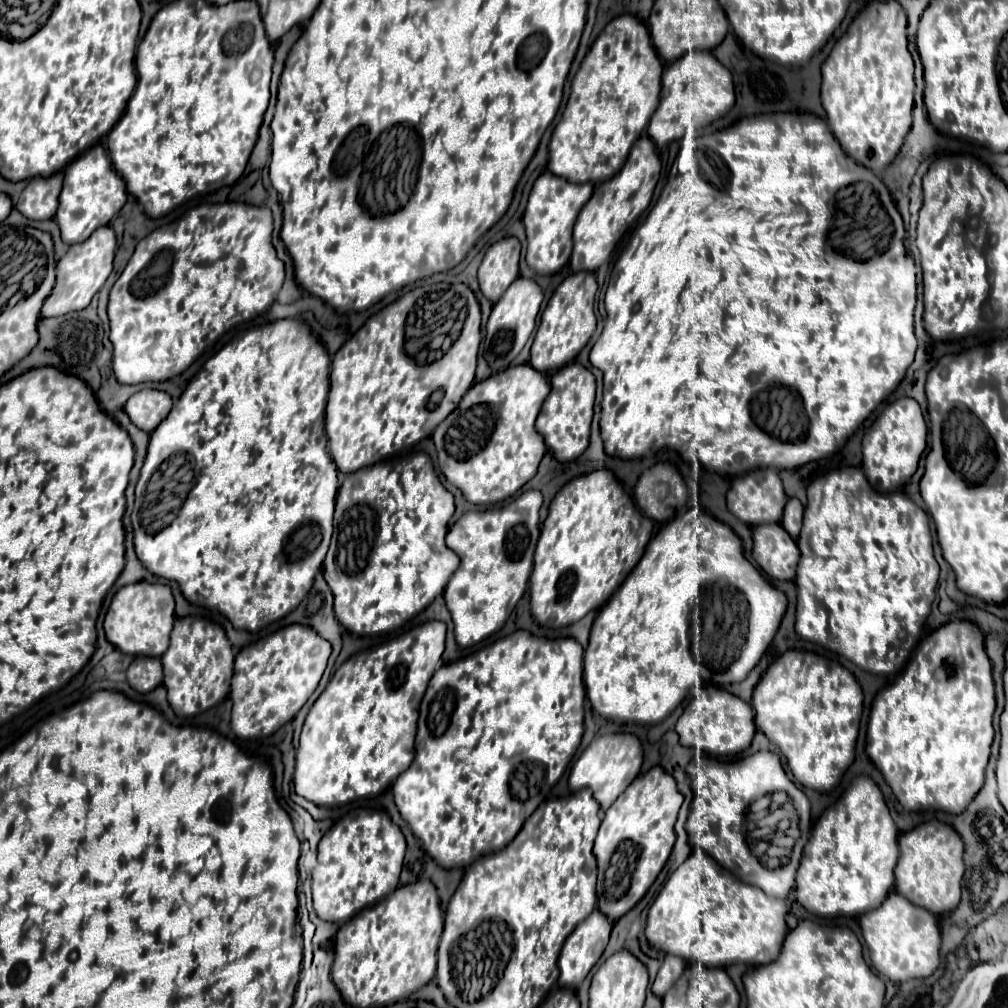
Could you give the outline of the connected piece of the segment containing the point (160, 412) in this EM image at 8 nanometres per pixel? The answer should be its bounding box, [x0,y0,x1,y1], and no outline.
[124,388,172,432]

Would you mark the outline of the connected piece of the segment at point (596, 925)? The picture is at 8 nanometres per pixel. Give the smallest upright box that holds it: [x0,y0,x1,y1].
[558,908,612,988]

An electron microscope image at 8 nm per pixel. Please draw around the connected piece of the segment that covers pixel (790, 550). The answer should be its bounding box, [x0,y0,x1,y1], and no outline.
[754,524,800,580]

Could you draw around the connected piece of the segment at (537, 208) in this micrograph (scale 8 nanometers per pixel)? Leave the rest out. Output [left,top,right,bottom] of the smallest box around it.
[522,170,594,274]

